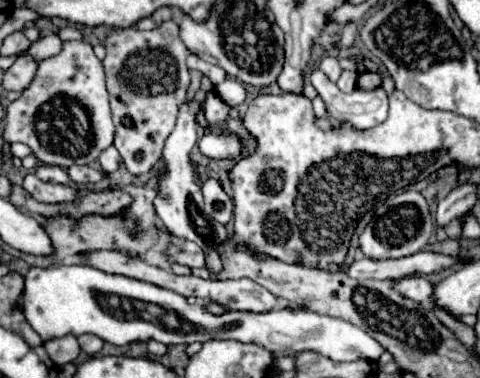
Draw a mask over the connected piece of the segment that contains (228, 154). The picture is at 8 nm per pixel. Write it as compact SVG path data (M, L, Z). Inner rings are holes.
M204 134L198 142L198 148L208 158L234 158L240 156L240 140L230 134Z

